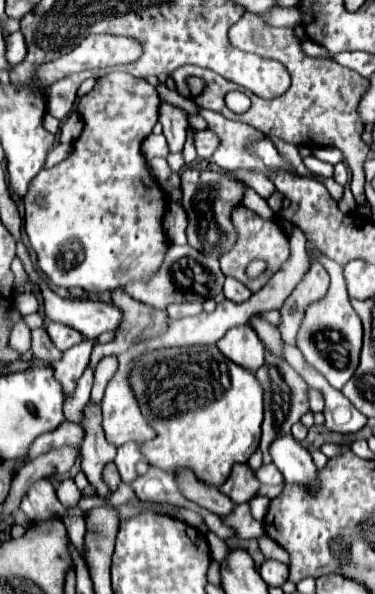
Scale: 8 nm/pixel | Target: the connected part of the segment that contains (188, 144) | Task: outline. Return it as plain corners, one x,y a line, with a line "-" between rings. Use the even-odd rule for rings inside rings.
189,125
187,127
187,141
185,141
185,149
183,149
183,155
185,155
185,163
193,163
197,159
197,153
195,153
195,145
193,145
193,135
195,135
195,129

